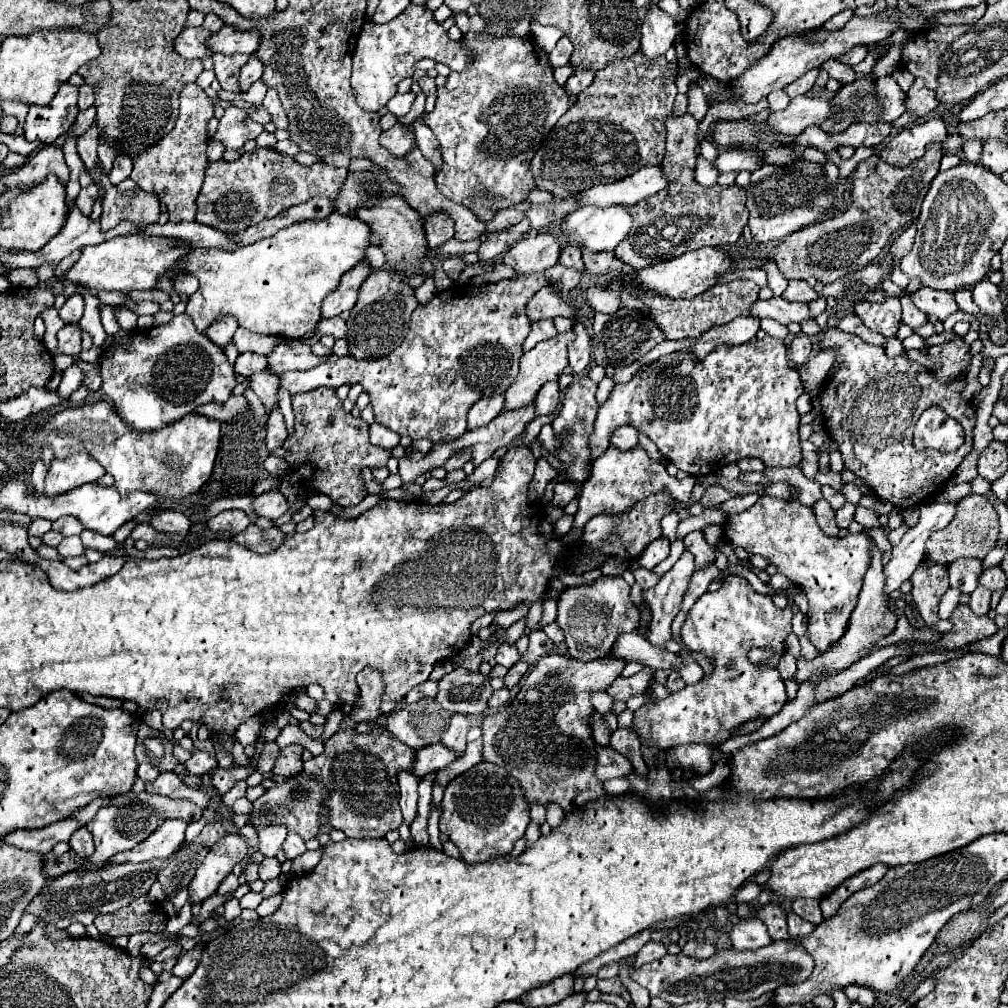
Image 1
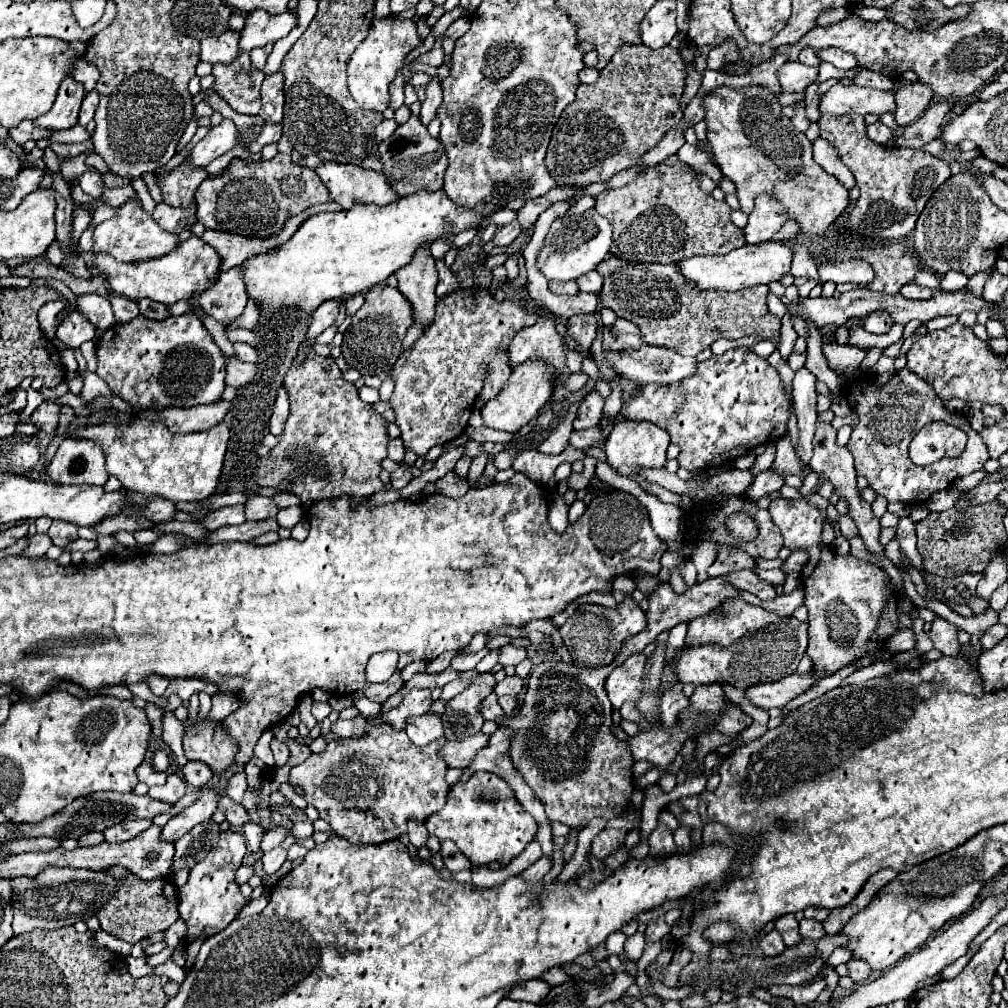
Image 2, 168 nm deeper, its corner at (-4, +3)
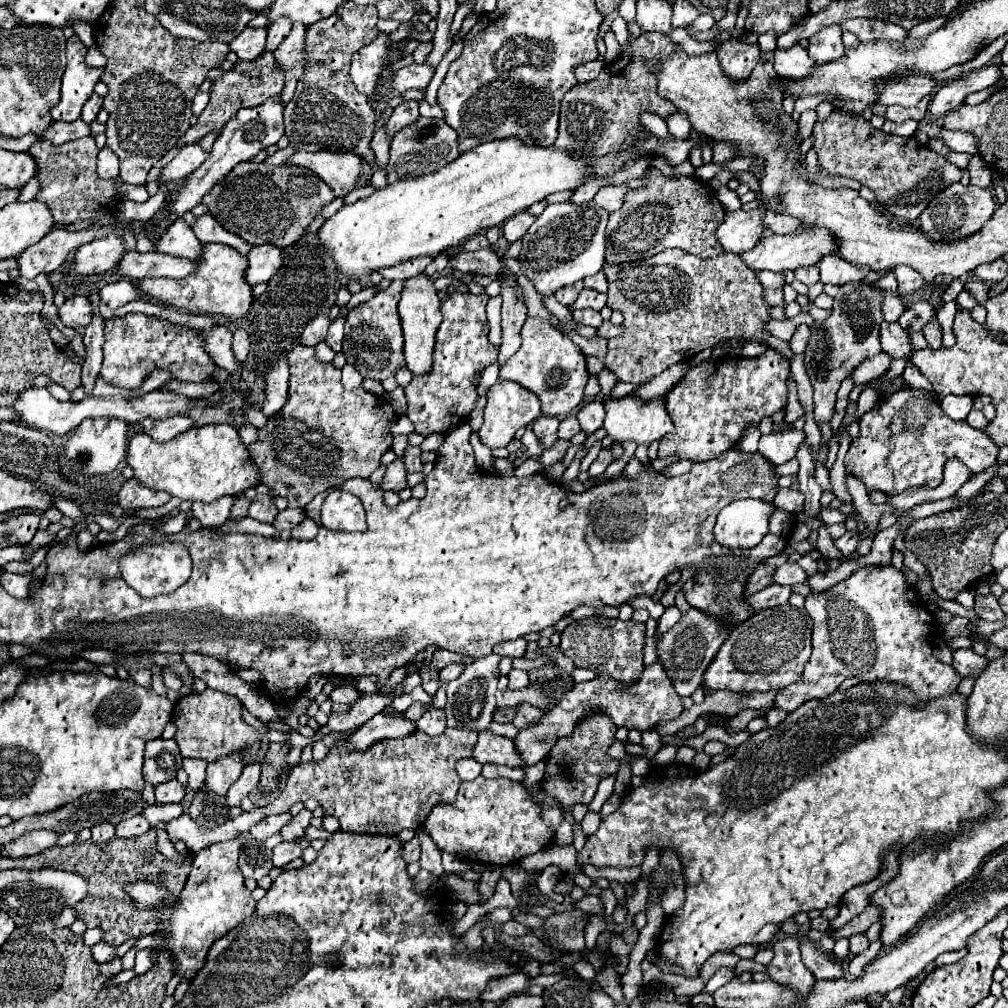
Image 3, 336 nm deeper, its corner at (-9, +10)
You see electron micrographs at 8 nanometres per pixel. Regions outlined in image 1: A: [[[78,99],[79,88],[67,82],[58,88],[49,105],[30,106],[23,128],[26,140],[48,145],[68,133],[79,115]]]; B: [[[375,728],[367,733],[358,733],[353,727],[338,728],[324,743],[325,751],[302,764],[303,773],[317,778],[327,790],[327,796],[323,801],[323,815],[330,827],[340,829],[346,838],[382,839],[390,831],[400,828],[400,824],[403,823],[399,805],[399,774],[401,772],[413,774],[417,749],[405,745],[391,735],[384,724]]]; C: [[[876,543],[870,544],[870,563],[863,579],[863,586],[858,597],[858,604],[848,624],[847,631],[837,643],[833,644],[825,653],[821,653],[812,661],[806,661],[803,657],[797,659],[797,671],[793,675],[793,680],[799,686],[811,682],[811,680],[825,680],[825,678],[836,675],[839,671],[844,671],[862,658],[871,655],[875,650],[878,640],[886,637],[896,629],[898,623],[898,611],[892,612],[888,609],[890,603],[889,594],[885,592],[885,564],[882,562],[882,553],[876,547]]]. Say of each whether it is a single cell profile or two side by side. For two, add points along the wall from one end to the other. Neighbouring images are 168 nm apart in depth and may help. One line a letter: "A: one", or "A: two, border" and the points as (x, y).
A: one
B: one
C: one

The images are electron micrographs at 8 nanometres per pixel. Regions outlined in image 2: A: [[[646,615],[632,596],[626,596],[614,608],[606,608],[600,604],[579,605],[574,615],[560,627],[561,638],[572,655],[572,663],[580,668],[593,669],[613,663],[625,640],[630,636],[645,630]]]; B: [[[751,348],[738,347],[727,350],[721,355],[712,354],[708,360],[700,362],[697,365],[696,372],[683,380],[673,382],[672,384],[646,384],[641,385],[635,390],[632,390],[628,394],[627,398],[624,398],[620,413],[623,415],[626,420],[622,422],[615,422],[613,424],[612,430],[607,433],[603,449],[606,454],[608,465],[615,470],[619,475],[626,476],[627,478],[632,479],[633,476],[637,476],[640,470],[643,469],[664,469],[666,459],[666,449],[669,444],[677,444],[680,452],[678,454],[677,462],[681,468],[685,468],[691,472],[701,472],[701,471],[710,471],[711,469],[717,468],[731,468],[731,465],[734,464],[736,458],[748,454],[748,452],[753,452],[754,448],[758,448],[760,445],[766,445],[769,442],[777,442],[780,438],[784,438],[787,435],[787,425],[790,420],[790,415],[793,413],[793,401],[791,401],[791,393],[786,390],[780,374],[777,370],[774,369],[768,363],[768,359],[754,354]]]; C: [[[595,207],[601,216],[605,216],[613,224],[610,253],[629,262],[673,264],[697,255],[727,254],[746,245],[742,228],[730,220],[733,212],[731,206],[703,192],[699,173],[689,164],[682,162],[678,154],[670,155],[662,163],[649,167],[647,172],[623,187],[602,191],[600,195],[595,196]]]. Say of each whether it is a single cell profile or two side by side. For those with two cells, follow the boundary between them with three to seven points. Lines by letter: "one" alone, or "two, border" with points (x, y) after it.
A: one
B: two, border (626, 420), (651, 421), (669, 435), (671, 442)
C: one

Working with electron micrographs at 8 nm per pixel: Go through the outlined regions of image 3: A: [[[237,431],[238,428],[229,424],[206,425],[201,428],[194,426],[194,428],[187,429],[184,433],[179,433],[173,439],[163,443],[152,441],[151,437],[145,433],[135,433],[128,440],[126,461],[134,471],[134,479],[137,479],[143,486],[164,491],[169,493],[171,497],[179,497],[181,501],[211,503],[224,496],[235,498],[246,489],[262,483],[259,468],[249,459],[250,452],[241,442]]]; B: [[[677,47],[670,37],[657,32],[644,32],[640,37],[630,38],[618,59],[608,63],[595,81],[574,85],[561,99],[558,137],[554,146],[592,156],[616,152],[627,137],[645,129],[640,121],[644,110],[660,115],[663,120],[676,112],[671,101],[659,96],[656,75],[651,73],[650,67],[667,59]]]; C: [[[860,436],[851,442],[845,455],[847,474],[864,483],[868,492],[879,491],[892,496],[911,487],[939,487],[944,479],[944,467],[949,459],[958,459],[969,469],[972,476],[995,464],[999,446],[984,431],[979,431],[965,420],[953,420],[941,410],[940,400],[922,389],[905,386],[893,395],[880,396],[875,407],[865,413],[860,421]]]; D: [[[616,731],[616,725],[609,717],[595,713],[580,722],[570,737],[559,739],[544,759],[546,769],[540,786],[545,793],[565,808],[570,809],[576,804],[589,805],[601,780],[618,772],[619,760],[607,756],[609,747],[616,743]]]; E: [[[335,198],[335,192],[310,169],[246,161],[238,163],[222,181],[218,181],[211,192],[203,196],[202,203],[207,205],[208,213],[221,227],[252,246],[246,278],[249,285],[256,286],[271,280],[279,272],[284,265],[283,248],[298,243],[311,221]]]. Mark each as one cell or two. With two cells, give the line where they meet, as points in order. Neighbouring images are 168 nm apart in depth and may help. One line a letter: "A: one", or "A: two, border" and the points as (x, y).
A: one
B: one
C: one
D: one
E: two, border (252, 246), (267, 243), (279, 246), (282, 249)

